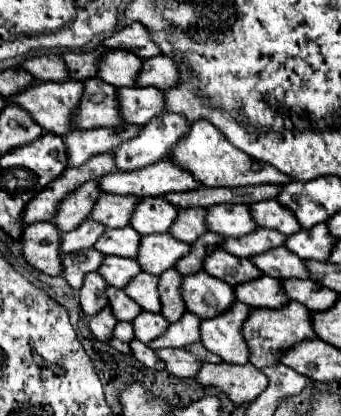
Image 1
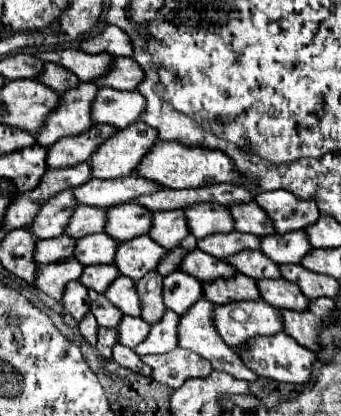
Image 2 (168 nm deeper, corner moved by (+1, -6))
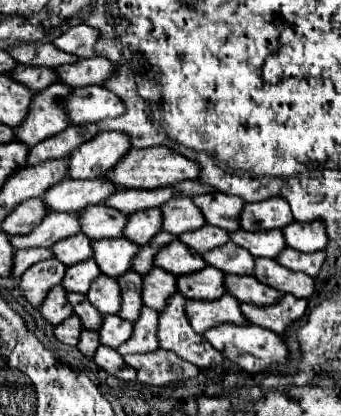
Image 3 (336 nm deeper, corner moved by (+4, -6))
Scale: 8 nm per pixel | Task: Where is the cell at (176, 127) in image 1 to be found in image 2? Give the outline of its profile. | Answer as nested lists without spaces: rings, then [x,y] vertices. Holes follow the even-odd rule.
[[[142,120],[130,124],[124,130],[116,130],[116,134],[104,140],[88,160],[92,166],[92,176],[120,178],[136,174],[136,166],[152,148],[156,138],[156,130],[152,130]]]

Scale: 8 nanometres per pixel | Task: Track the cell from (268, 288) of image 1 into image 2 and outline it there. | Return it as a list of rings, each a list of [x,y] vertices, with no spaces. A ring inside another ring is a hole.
[[[234,274],[232,278],[216,278],[216,282],[202,282],[204,298],[212,304],[230,304],[238,300],[260,300],[260,292],[252,278]]]

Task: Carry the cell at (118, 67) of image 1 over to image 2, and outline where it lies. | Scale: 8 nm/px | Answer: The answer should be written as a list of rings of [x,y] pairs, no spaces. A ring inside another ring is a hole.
[[[64,48],[64,50],[54,50],[54,52],[38,52],[36,58],[42,62],[54,62],[64,66],[66,70],[74,72],[82,82],[92,82],[106,74],[112,64],[110,54],[86,54],[82,50],[74,48]]]

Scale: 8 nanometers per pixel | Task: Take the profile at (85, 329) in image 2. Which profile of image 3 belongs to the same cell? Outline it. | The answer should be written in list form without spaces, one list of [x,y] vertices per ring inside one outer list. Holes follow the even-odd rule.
[[[77,314],[69,316],[65,322],[61,322],[59,326],[55,326],[55,336],[57,340],[61,340],[63,344],[69,344],[69,346],[77,346],[79,338],[81,338],[81,318],[77,318]]]

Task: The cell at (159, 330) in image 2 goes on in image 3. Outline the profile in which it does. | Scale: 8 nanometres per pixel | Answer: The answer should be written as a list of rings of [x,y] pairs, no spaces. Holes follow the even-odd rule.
[[[145,308],[141,312],[141,318],[135,322],[133,336],[117,348],[119,354],[133,354],[133,352],[155,352],[159,348],[157,338],[157,326],[159,326],[159,312],[153,308]]]

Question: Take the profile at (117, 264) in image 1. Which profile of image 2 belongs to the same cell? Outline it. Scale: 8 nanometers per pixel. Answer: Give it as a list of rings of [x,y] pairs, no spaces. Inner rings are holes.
[[[96,264],[96,266],[84,266],[84,274],[80,276],[80,284],[84,284],[90,290],[96,292],[104,292],[112,280],[118,276],[120,272],[116,270],[114,264]]]

